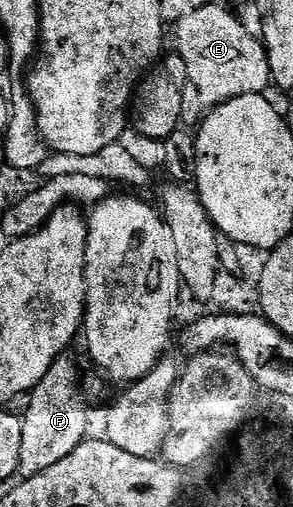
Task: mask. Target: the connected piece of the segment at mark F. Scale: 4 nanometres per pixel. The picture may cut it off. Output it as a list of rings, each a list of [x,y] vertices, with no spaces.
[[[67,353],[59,356],[58,361],[49,369],[49,373],[45,373],[41,381],[37,381],[37,385],[29,392],[29,398],[26,400],[27,411],[22,412],[25,429],[19,466],[19,475],[23,479],[31,479],[35,475],[45,473],[45,469],[69,457],[69,453],[73,453],[73,449],[77,449],[77,445],[81,445],[84,439],[88,438],[88,400],[81,390],[79,367],[69,356]]]

